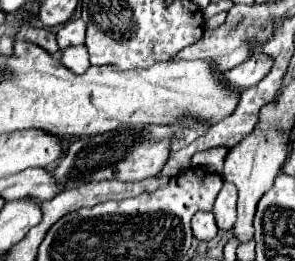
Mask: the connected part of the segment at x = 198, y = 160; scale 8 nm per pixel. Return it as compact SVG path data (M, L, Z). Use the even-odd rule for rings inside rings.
M213 148L213 150L197 152L197 154L191 156L191 166L193 166L193 168L213 170L213 172L221 174L221 166L223 166L225 154L227 154L227 150L221 150L221 148Z

